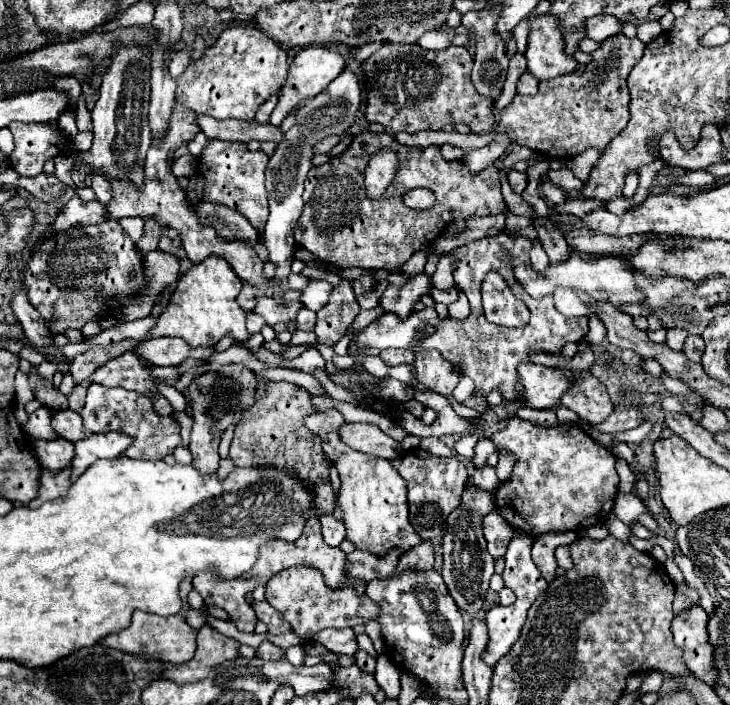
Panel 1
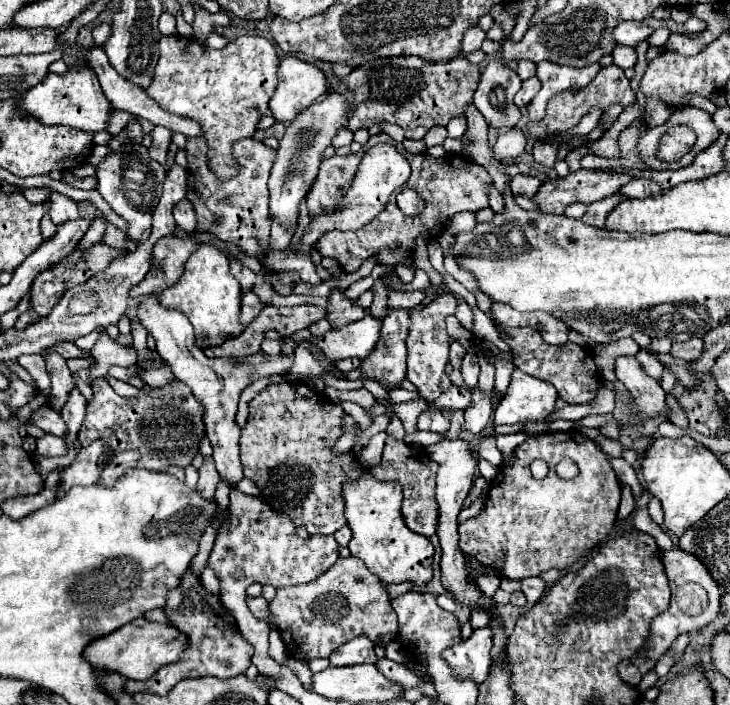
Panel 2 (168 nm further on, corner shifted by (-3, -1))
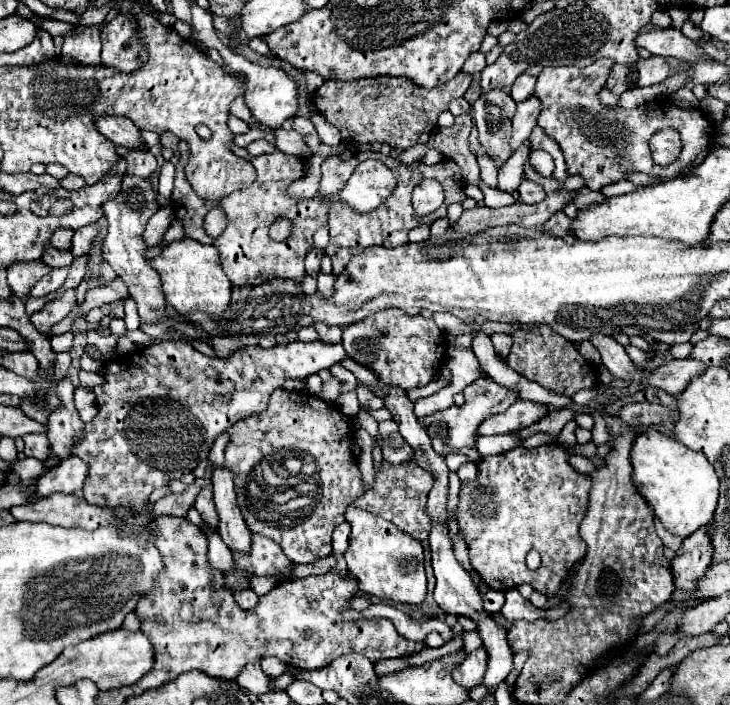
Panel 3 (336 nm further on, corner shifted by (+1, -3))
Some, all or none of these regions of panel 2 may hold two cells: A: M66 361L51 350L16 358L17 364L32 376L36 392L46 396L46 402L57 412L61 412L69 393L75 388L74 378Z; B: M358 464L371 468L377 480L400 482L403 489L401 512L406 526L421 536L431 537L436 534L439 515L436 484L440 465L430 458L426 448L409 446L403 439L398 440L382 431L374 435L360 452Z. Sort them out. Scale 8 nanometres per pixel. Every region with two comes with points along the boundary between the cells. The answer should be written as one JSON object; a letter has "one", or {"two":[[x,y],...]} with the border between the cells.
{"A":{"two":[[40,355],[43,357],[50,381],[51,400],[48,403]]},"B":{"two":[[388,436],[384,440],[381,460],[371,468]]}}

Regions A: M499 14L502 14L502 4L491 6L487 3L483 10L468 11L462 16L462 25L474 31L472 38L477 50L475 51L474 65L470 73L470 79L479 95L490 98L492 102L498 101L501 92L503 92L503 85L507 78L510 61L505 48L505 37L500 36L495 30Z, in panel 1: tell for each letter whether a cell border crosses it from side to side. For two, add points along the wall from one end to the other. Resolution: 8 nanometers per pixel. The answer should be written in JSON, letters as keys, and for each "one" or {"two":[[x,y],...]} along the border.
{"A":"one"}

